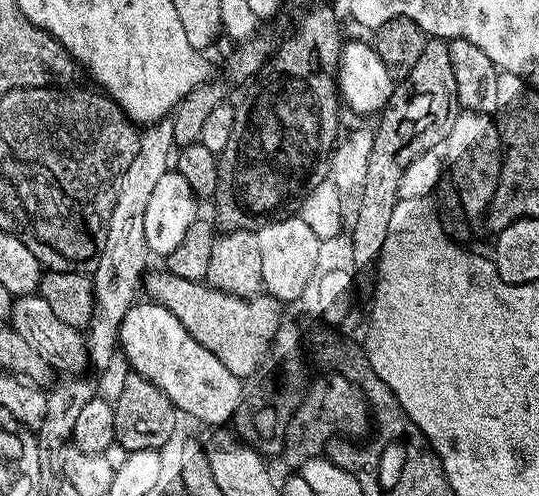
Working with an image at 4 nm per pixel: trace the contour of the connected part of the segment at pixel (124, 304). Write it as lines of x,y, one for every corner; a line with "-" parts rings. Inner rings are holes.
166,118
164,120
159,120
153,125
148,125
142,132
141,132
141,138
140,138
140,144
139,144
139,151
137,154
135,154
134,161
131,162
130,166
127,166
127,171
125,174
123,174
123,179
120,182
120,190
119,195
116,199
115,209
112,211
111,214
111,221
108,222
108,228
107,228
107,234
104,238
104,244
101,247
101,252
97,256
97,259
94,261
93,267
95,267
94,272
91,272
91,279
93,281
93,301
94,301
94,312
93,312
93,319
91,319
89,323
89,331
92,330
90,333
89,331
86,333
85,336
85,352
87,355
87,358
90,358
92,364
99,370
103,370
110,366
114,354
117,354
117,349
119,346
119,333
120,328
122,324
123,318
126,316
127,310
130,308
130,306
136,301
137,290
139,294
139,287
144,275
144,272
146,271
146,268
148,267
147,264
147,258
150,259
151,253
149,248
146,245
146,239
144,237
144,227
143,227
143,219
144,219
144,211
146,209
148,199
151,198
151,191
152,188
156,185
156,183
159,182
159,179
162,177
162,175
169,170
171,159
173,156
173,149
174,149
174,126
172,119

